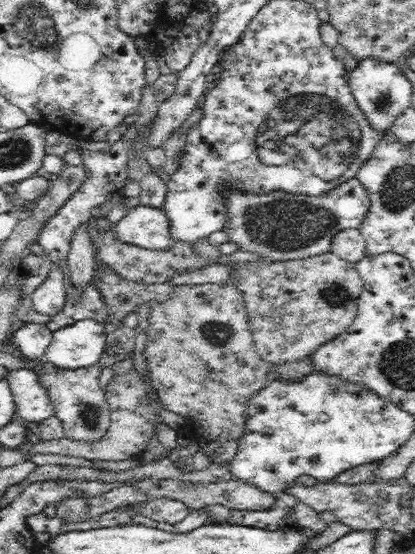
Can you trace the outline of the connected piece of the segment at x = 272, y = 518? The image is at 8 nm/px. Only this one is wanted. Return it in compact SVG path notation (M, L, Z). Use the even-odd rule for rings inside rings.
M280 502L259 511L231 509L225 521L240 526L258 527L266 531L301 531L293 507Z

